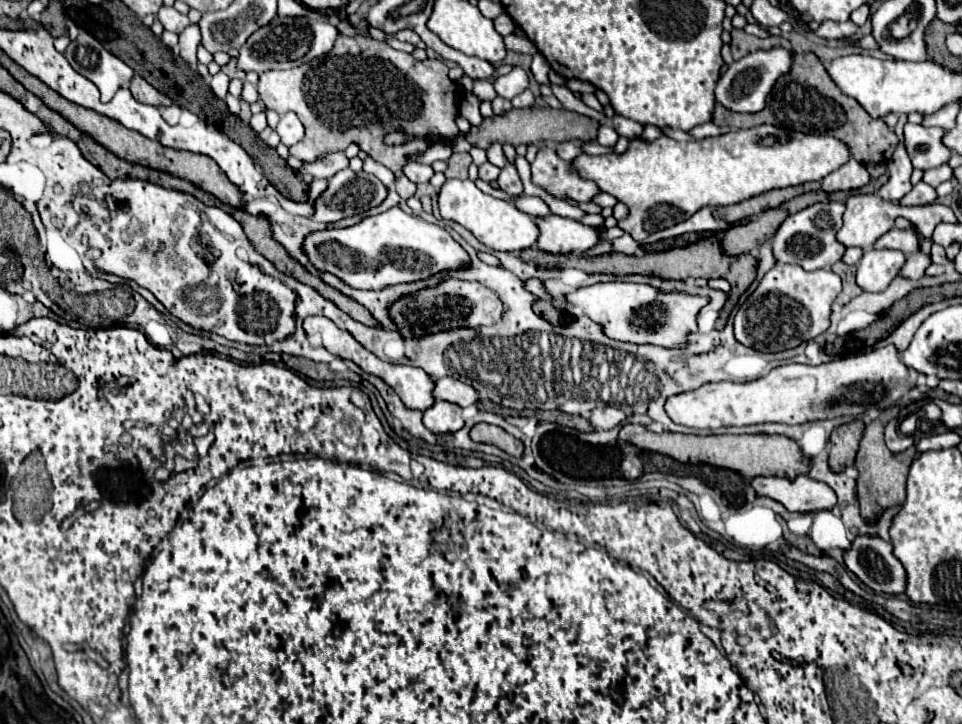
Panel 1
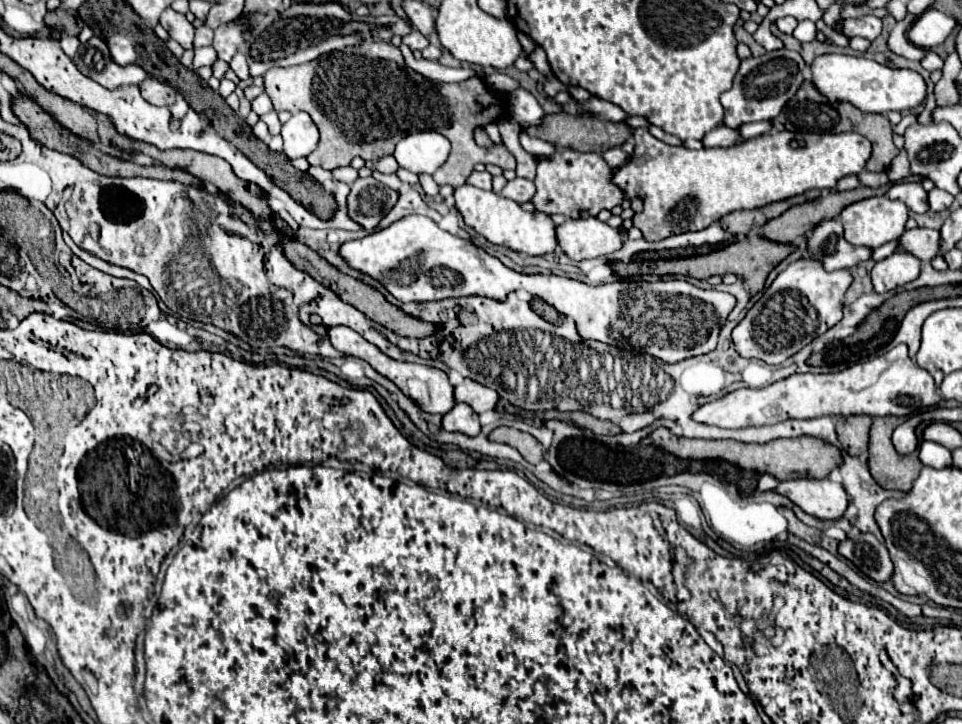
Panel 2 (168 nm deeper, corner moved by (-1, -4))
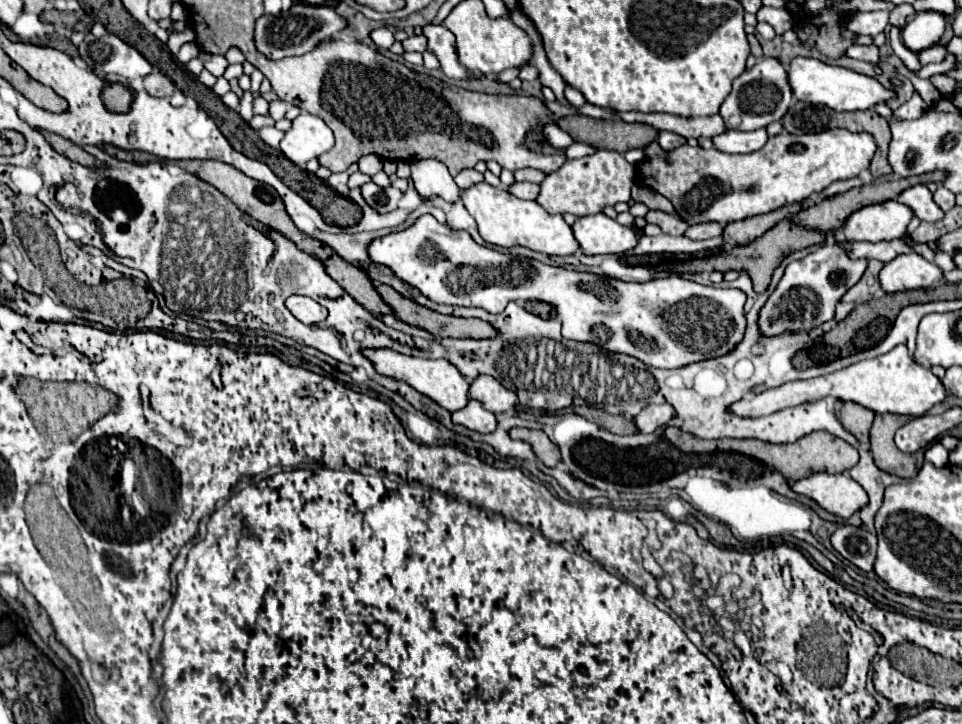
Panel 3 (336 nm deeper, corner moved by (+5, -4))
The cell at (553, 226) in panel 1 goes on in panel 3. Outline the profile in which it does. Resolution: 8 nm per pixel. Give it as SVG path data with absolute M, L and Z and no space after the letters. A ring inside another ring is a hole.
M604 213L580 217L572 229L586 255L620 255L638 245L636 229L624 227Z

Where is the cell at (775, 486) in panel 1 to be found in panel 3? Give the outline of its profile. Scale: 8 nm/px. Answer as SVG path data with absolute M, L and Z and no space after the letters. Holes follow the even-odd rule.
M814 473L792 483L792 489L842 519L848 519L868 505L868 493L848 473Z

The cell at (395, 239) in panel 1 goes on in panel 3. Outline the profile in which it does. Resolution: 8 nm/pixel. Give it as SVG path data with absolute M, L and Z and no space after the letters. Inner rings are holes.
M422 215L412 227L372 241L368 253L372 261L388 265L402 281L420 289L428 299L436 303L482 307L488 313L500 313L510 301L528 301L528 299L546 301L554 305L558 309L558 315L562 317L562 323L566 327L562 329L564 339L594 343L604 351L636 357L650 367L676 369L686 367L690 363L722 357L742 341L746 331L746 315L744 315L746 293L740 289L706 287L682 279L678 275L652 279L646 283L624 283L594 273L580 273L564 267L552 267L536 259L516 257L510 253L500 253L496 249L478 245L468 231L454 231L444 223L438 223L432 215Z

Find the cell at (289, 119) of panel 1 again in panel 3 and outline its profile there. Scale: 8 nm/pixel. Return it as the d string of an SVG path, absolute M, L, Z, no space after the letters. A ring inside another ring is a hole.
M302 111L292 129L284 135L280 143L280 151L298 167L306 167L310 159L318 159L322 153L334 147L334 133L332 129L316 115Z

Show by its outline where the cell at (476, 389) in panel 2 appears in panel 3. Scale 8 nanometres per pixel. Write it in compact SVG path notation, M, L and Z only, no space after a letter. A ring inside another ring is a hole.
M480 375L470 389L470 399L484 403L484 407L492 413L504 413L516 407L518 395L506 389L498 379L490 375Z

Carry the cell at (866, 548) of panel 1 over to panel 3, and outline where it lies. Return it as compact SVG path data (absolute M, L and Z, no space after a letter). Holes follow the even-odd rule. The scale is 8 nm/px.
M840 525L832 533L832 545L834 549L860 567L862 571L872 571L874 569L874 559L876 559L876 535L872 535L866 527L854 527L854 525Z

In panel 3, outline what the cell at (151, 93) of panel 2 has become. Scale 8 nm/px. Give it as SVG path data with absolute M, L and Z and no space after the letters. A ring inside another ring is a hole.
M154 69L148 77L144 77L144 87L148 93L152 93L154 97L168 97L174 93L174 83L160 73L160 69Z

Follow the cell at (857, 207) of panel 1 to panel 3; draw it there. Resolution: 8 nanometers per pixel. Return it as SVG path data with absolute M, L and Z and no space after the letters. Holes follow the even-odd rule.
M884 201L852 213L844 225L844 233L848 241L892 241L906 235L906 227L912 217L914 211L908 205Z

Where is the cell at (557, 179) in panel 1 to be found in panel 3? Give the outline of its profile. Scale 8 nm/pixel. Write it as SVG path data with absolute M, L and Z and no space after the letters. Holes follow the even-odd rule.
M598 151L590 157L568 159L556 173L550 173L540 185L538 203L548 213L574 213L578 217L600 213L606 205L630 201L630 189L634 185L636 167L630 165L624 155L616 151Z

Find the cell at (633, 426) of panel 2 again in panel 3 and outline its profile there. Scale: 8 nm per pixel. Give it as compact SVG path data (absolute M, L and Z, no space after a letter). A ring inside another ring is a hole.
M646 405L644 411L636 417L636 425L642 433L654 433L658 427L666 427L672 417L676 417L672 405Z

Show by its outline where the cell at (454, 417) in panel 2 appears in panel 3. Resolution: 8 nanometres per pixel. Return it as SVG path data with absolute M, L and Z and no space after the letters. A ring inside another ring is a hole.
M470 401L464 409L454 411L452 413L454 423L462 423L468 429L474 429L478 433L492 433L496 431L496 415L490 413L488 409L484 409L484 405L480 401Z

